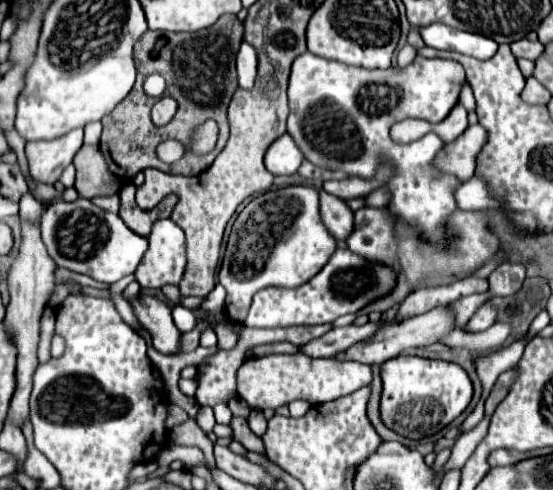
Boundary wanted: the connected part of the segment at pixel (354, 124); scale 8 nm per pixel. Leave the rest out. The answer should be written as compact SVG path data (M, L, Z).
M303 53L303 55L299 55L299 57L293 61L293 67L291 67L291 77L289 77L289 107L291 107L291 113L289 113L289 119L287 119L287 133L295 139L295 143L297 143L299 149L303 151L305 159L309 159L313 165L323 167L323 169L331 169L331 171L337 171L337 169L339 169L339 171L345 171L349 177L373 179L375 173L377 173L377 169L379 169L379 165L381 165L383 161L387 161L387 163L395 169L393 175L391 175L391 179L385 183L385 189L391 191L391 201L387 203L387 211L389 211L389 215L391 215L393 219L397 219L397 221L401 221L401 223L413 227L421 243L433 245L433 247L441 249L443 253L447 253L447 251L455 251L455 247L457 247L457 243L455 243L455 235L449 233L449 225L447 225L447 221L449 221L449 217L459 209L453 193L455 193L455 189L457 189L463 181L457 179L457 177L451 175L451 173L445 173L445 171L437 169L435 163L433 163L435 157L437 157L437 153L445 147L445 141L443 141L437 133L427 133L425 137L421 137L421 139L415 141L415 143L399 145L399 143L395 143L395 141L389 137L389 129L391 129L393 123L403 121L403 119L407 119L407 117L419 117L419 119L425 119L425 121L429 121L429 123L441 123L441 121L449 115L449 111L453 109L453 105L457 103L457 99L459 99L459 91L461 91L461 81L463 81L463 79L465 79L465 69L463 69L463 65L457 63L457 61L451 61L451 59L425 59L425 57L419 57L419 55L417 55L417 59L415 59L411 65L407 65L405 69L401 69L401 67L391 67L391 69L363 69L363 67L351 67L351 65L345 65L345 63L339 63L339 61L321 59L321 57L313 55L313 53Z

